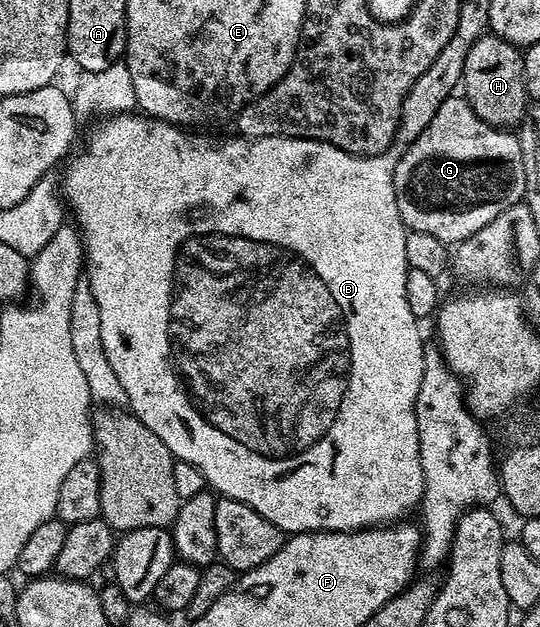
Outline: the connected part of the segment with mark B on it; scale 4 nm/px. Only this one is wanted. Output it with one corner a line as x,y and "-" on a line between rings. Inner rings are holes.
130,111
130,112
125,112
125,113
116,113
116,114
114,114
114,115
112,115
112,116
104,116
104,117
103,117
103,118
102,118
102,120
100,120
100,121
99,121
99,122
98,122
98,123
100,123
100,125
95,125
95,126
93,126
93,127
92,127
92,129
91,129
91,134
89,134
89,135
88,135
88,137
87,137
87,142
85,142
85,143
84,143
84,145
83,145
83,150
81,150
81,151
80,151
80,153
79,153
79,154
77,154
77,153
78,153
78,152
76,152
76,153
75,153
75,154
74,154
74,156
72,156
72,157
71,157
71,158
70,158
70,160
68,160
68,161
67,161
67,162
66,162
66,165
67,165
67,164
68,164
68,165
67,165
67,170
65,170
65,171
64,171
64,173
63,173
63,175
62,175
62,174
61,174
61,193
62,193
62,196
63,196
63,197
64,197
64,198
65,198
65,201
66,201
66,204
67,204
67,205
68,205
68,206
69,206
69,209
70,209
70,205
69,205
69,204
71,204
71,209
72,209
72,211
73,211
73,212
75,212
75,218
73,218
73,221
74,221
74,224
75,224
75,225
76,225
76,226
77,226
77,228
78,228
78,231
79,231
79,235
80,235
80,237
82,237
82,239
83,239
83,252
84,252
84,254
85,254
85,272
86,272
86,273
87,273
87,275
88,275
88,277
89,277
89,287
91,287
91,288
92,288
92,293
93,293
93,298
95,298
95,300
96,300
96,301
97,301
97,308
98,308
98,310
99,310
99,311
100,311
100,317
101,317
101,347
103,347
103,348
104,348
104,351
105,351
105,356
106,356
106,358
107,358
107,359
108,359
108,361
109,361
109,365
110,365
110,367
113,367
113,372
114,372
114,374
115,374
115,375
117,375
117,380
118,380
118,382
120,382
120,383
121,383
121,386
122,386
122,387
124,387
124,389
125,389
125,395
127,395
127,396
128,396
128,406
129,406
129,409
130,409
130,412
132,412
132,413
134,413
134,414
135,414
135,416
137,416
137,417
139,417
139,418
140,418
140,419
141,419
141,423
145,423
145,427
149,427
149,431
153,431
153,435
157,435
157,439
161,439
161,443
165,443
165,447
169,447
169,451
170,451
170,452
171,452
171,455
172,455
172,457
174,457
174,458
176,458
176,459
178,459
178,460
181,460
181,461
184,461
184,462
185,462
185,463
193,463
193,467
197,467
197,468
198,468
198,469
199,469
199,470
200,470
200,471
201,471
201,475
202,475
202,476
203,476
203,480
204,480
204,482
206,482
206,484
207,484
207,485
208,485
208,486
210,486
210,488
211,488
211,489
212,489
212,490
214,490
214,492
215,492
215,493
216,493
216,494
219,494
219,495
222,495
222,496
225,496
225,497
232,497
232,498
233,498
233,499
237,499
237,500
238,500
238,501
240,501
240,502
241,502
241,503
245,503
245,504
246,504
246,505
248,505
248,506
249,506
249,507
253,507
253,511
257,511
257,512
258,512
258,513
260,513
260,514
261,514
261,515
265,515
265,519
269,519
269,523
273,523
273,524
274,524
274,525
275,525
275,526
277,526
277,528
279,528
279,530
281,530
281,532
283,532
283,534
284,534
284,535
294,535
294,534
296,534
296,533
350,533
350,532
352,532
352,531
358,531
358,530
361,530
361,529
370,529
370,528
372,528
372,527
382,527
382,526
384,526
384,525
386,525
386,524
388,524
388,523
395,523
395,522
398,522
398,521
399,521
399,520
400,520
400,519
403,519
403,518
406,518
406,517
403,517
403,516
405,516
405,515
406,515
406,513
411,513
411,512
413,512
413,511
414,511
414,509
415,509
415,512
416,512
416,510
418,510
418,509
419,509
419,508
420,508
420,505
421,505
421,502
422,502
422,499
423,499
423,490
424,490
424,487
423,487
423,468
422,468
422,467
421,467
421,455
420,455
420,454
419,454
419,436
418,436
418,435
417,435
417,415
416,415
416,414
415,414
415,404
416,404
416,403
417,403
417,393
418,393
418,392
419,392
419,391
421,391
421,379
422,379
422,378
423,378
423,351
424,351
424,348
425,348
425,342
423,342
423,337
422,337
422,335
421,335
421,334
419,334
419,325
420,325
420,322
419,322
419,321
418,321
418,320
417,320
417,318
415,318
415,316
414,316
414,315
413,315
413,311
409,311
409,302
407,302
407,301
406,301
406,299
405,299
405,275
406,275
406,274
407,274
407,271
408,271
408,267
407,267
407,260
406,260
406,259
405,259
405,235
406,235
406,234
407,234
407,232
408,232
408,231
409,231
409,230
408,230
408,228
407,228
407,226
406,226
406,225
404,225
404,224
403,224
403,220
402,220
402,219
401,219
401,211
397,211
397,195
396,195
396,194
395,194
395,168
396,168
396,167
397,167
397,163
398,163
398,162
399,162
399,161
400,161
400,159
402,159
402,158
403,158
403,149
402,149
402,148
399,148
399,147
392,147
392,148
390,148
390,149
387,149
387,150
386,150
386,151
384,151
384,152
383,152
383,153
378,153
378,154
377,154
377,155
373,155
373,156
372,156
372,157
358,157
358,156
357,156
357,155
353,155
353,154
352,154
352,153
346,153
346,152
345,152
345,151
341,151
341,150
340,150
340,149
338,149
338,148
337,148
337,147
333,147
333,146
332,146
332,145
330,145
330,144
329,144
329,143
325,143
325,142
324,142
324,141
310,141
310,140
309,140
309,139
305,139
305,138
304,138
304,137
241,137
241,136
238,136
238,135
232,135
232,137
202,137
202,135
201,135
201,134
199,134
199,133
202,133
202,132
199,132
199,131
188,131
188,130
187,130
187,129
186,129
186,128
183,128
183,127
180,127
180,126
177,126
177,125
170,125
170,123
169,123
169,122
168,122
168,121
159,121
159,120
157,120
157,119
156,119
156,118
155,118
155,117
148,117
148,116
146,116
146,115
144,115
144,114
143,114
143,113
142,113
142,112
139,112
139,111

